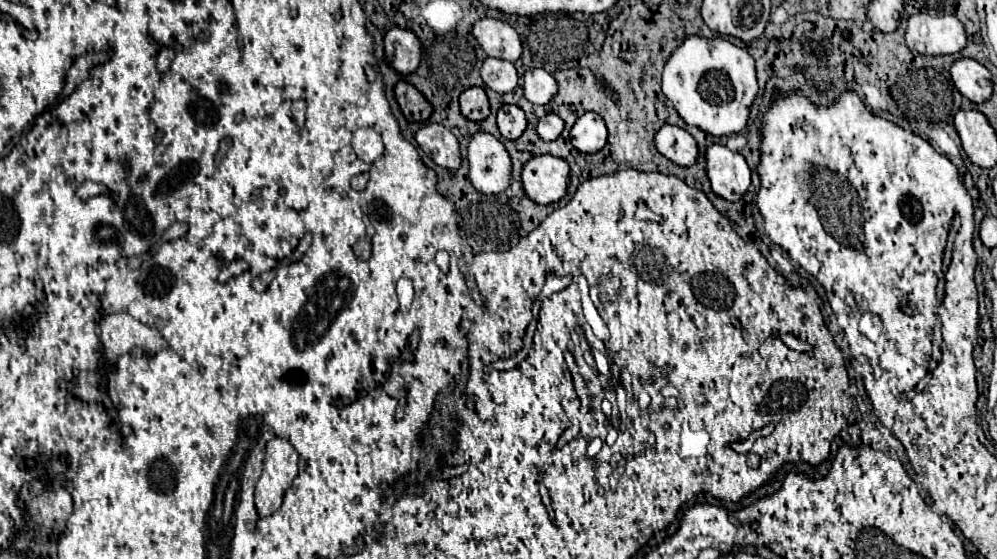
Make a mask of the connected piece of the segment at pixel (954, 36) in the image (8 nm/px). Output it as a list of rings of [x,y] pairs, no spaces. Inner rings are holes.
[[[915,14],[907,20],[905,40],[911,52],[923,56],[943,56],[961,52],[967,46],[967,32],[963,22],[953,14]]]

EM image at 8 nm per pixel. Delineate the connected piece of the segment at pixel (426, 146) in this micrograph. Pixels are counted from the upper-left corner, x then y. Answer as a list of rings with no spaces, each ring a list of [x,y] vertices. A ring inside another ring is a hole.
[[[441,124],[423,126],[415,134],[415,142],[437,166],[447,170],[457,170],[461,166],[459,142],[445,126]]]

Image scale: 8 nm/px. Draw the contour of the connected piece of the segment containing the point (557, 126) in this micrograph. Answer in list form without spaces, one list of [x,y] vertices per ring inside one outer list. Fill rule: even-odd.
[[[547,114],[537,122],[537,134],[539,138],[543,138],[545,142],[555,140],[559,134],[563,132],[563,120],[557,114]]]

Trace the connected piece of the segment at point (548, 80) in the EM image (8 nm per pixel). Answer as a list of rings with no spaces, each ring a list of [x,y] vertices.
[[[543,68],[527,70],[523,76],[523,92],[531,104],[547,104],[557,94],[555,78]]]

